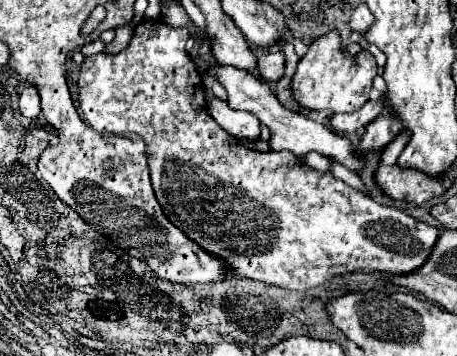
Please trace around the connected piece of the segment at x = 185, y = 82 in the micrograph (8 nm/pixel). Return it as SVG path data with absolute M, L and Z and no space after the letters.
M145 21L145 23L135 27L133 39L131 39L131 43L125 51L121 51L117 55L99 53L99 55L87 57L85 63L81 65L81 75L79 75L79 81L77 81L77 85L79 85L79 107L81 107L87 123L93 129L109 131L109 133L131 131L131 133L137 133L139 137L143 137L143 141L147 143L149 155L151 155L151 181L153 181L157 201L159 201L163 213L167 215L167 219L175 227L179 227L189 239L199 243L199 247L203 247L203 251L211 251L211 255L219 255L219 259L223 259L223 263L227 263L227 271L229 271L231 277L261 281L261 283L291 289L291 291L305 291L305 289L323 285L325 281L329 281L335 275L363 271L363 269L367 273L381 271L381 273L391 273L391 275L409 275L411 271L417 271L427 261L427 255L431 255L431 247L439 239L439 229L437 227L421 223L421 221L413 219L411 215L407 215L401 209L385 207L385 205L375 203L373 199L369 199L361 191L349 187L341 179L335 179L331 173L315 171L309 165L297 165L295 155L291 151L259 153L259 151L253 151L253 149L245 149L243 145L239 145L237 139L227 135L227 131L223 131L215 123L215 119L211 119L211 115L207 113L205 87L201 85L201 75L199 75L193 59L185 51L185 43L187 43L185 33L189 37L189 31L183 31L183 29L177 29L177 27L167 27L167 23L161 23L161 21L153 21L153 23Z

